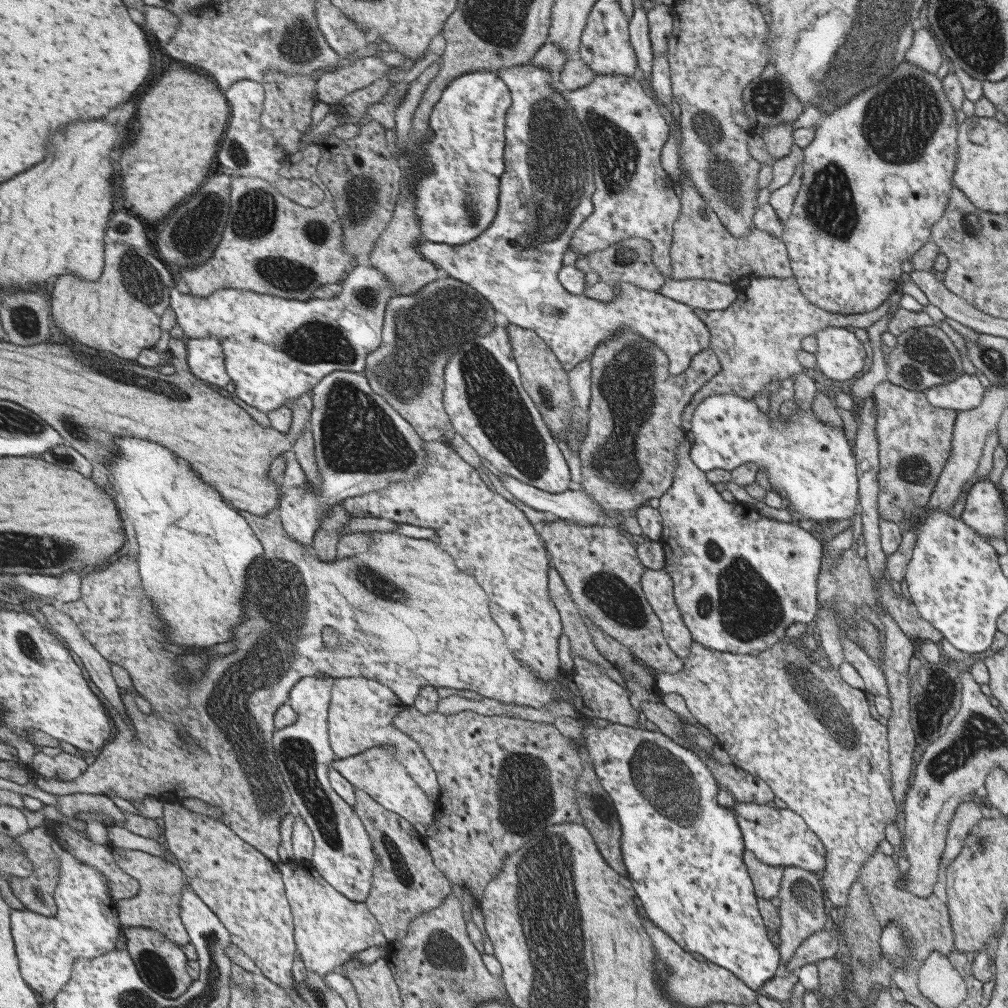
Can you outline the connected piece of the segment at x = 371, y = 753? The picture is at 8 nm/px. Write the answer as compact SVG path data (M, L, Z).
M389 745L375 747L357 756L349 758L337 758L332 764L347 780L351 781L357 789L368 792L377 802L380 802L387 810L393 811L405 817L411 824L421 823L426 828L426 836L433 836L437 832L435 804L417 786L417 783L409 776L409 770L395 760L395 749Z

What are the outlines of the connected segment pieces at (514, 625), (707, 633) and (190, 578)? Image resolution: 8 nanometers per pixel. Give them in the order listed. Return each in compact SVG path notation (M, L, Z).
M424 441L424 449L426 452L426 465L424 471L413 480L403 480L393 484L389 488L383 490L375 490L371 493L365 493L363 496L349 497L341 502L343 506L352 514L352 516L358 516L361 518L367 518L367 516L375 518L386 518L396 523L411 524L411 526L421 526L421 528L432 528L437 533L435 542L442 546L444 551L448 551L452 555L453 562L457 562L457 570L463 571L464 574L473 576L473 579L477 582L481 582L481 586L485 586L485 594L489 594L489 606L493 606L493 618L497 618L497 626L501 626L501 630L505 630L505 638L507 638L507 647L509 650L513 650L513 654L516 655L517 659L520 659L521 663L525 663L533 674L544 681L551 681L557 674L557 640L559 634L561 634L561 622L559 622L559 616L557 616L556 606L553 606L553 602L549 600L551 596L547 596L547 566L551 562L547 562L547 554L541 546L541 542L537 540L537 534L533 530L533 526L525 520L523 512L519 512L511 502L507 502L505 498L501 498L499 494L491 492L483 480L479 478L479 474L471 468L469 464L465 464L451 448L447 448L447 444L439 444L439 442Z
M683 440L677 448L677 470L673 472L671 488L667 489L659 498L659 507L657 510L662 518L662 529L659 544L664 552L664 567L672 580L672 594L675 596L677 608L680 609L684 626L691 632L692 642L699 643L703 647L719 652L732 652L733 654L749 654L756 655L762 650L767 650L770 646L775 645L779 638L785 636L787 627L795 622L802 624L811 623L815 618L815 610L817 610L817 572L819 572L819 564L821 564L821 544L819 540L815 540L809 532L801 530L799 524L795 525L788 522L781 522L775 519L762 517L758 515L756 510L740 503L725 502L723 497L715 490L710 482L705 479L704 471L698 468L689 458L689 442Z
M120 436L119 438L114 438L118 444L118 452L114 456L108 456L106 458L107 466L107 475L109 480L116 482L115 492L121 494L121 502L125 504L125 512L130 521L135 524L135 533L137 538L139 538L139 548L137 556L137 564L140 568L142 584L145 584L145 590L147 594L153 598L155 606L161 606L157 608L157 612L161 614L161 618L165 620L167 624L167 630L171 630L171 640L175 644L183 644L183 646L197 646L197 648L205 648L205 646L215 646L215 644L221 644L221 642L229 642L233 638L233 628L237 624L241 624L243 620L243 596L245 596L245 586L247 586L247 570L249 566L253 566L256 563L259 557L264 553L264 543L259 542L259 537L256 535L256 531L252 529L252 526L249 524L248 520L241 516L238 508L231 508L223 498L222 494L217 492L215 488L211 488L209 484L205 484L193 470L191 470L191 464L183 458L177 458L171 450L159 446L159 444L153 444L149 442L148 439L143 438L133 438L132 436Z

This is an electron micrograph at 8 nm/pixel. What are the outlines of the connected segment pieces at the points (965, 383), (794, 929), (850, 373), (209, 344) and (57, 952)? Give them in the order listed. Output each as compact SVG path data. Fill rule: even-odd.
M961 374L947 384L938 384L922 391L933 406L951 410L975 408L982 399L984 388L975 375Z
M784 867L781 877L780 892L777 893L779 908L777 908L781 918L781 926L777 932L780 938L779 955L781 964L787 964L788 958L793 956L796 946L808 935L815 931L823 930L831 924L829 915L824 907L825 892L820 885L820 877L814 872L803 870L799 867Z
M826 327L823 330L818 330L814 337L817 343L817 353L813 355L819 380L823 380L823 378L825 380L849 380L863 368L865 350L863 350L861 342L851 332L847 332L843 327Z
M214 334L205 338L187 339L189 368L197 378L220 389L227 386L232 378L228 373L224 346Z
M57 842L53 850L62 864L55 899L57 916L39 914L26 908L12 911L13 936L24 979L43 998L55 1001L71 980L74 964L80 958L97 958L118 948L122 922L110 896L108 880L90 864L83 864Z

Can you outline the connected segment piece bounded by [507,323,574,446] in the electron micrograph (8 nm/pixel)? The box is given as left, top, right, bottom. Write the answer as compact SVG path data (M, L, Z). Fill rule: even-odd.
M509 323L507 331L511 337L513 358L516 358L517 366L520 367L524 391L539 407L544 421L548 423L552 433L556 434L558 440L561 440L565 446L566 436L564 433L566 428L570 428L570 416L568 414L570 414L574 402L571 387L567 386L565 370L561 368L561 364L549 346L533 330Z

